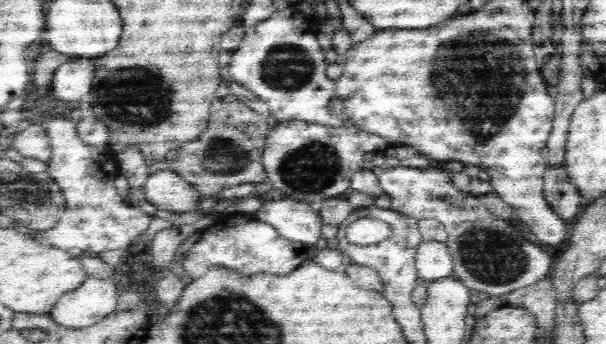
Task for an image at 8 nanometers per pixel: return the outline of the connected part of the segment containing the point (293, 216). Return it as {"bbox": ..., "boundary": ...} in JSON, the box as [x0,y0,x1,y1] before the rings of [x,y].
{"bbox":[254,195,324,247],"boundary":[[[271,195],[255,216],[256,218],[254,219],[270,224],[285,240],[290,240],[306,247],[317,244],[322,238],[324,223],[320,213],[317,207],[313,208],[308,204]]]}

